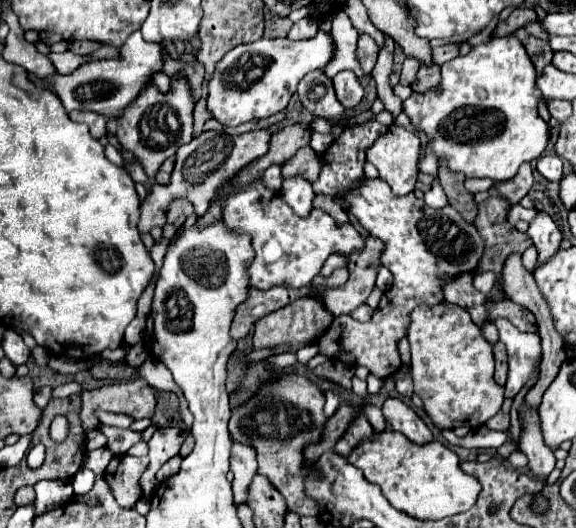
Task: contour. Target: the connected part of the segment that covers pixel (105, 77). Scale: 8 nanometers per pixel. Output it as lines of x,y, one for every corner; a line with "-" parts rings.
140,31
132,33
128,41
120,47
120,55
116,59
104,59
104,61
90,61
72,71
70,75
50,75
46,77
46,83
52,87
52,91
58,95
62,105
68,111
82,109
82,111
94,111
108,119
122,117
126,105
142,93
142,87
152,83
154,73
162,71
164,65
164,53
162,45
148,43
142,39

